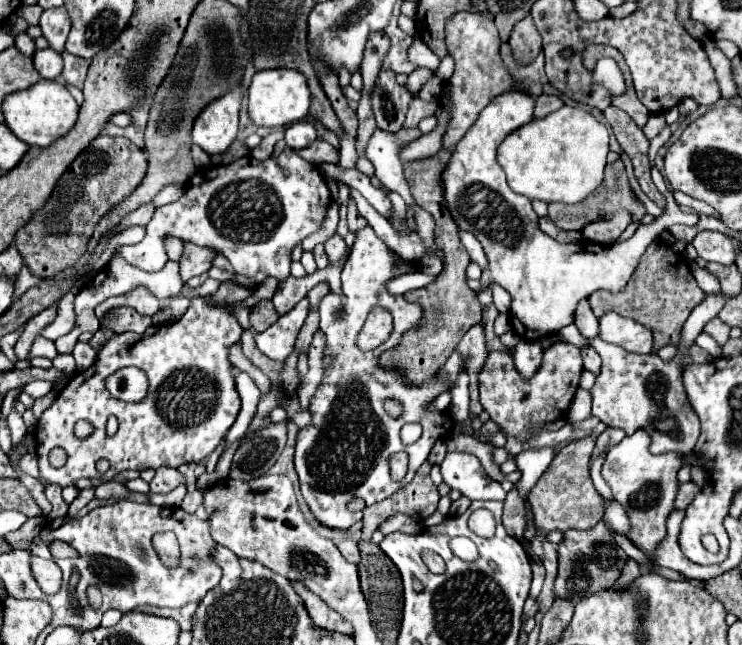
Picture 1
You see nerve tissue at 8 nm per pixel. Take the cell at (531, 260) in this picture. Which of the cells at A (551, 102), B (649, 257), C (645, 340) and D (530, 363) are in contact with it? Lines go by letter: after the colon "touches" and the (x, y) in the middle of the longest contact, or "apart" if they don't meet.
A: touches (533, 109)
B: touches (631, 276)
C: apart
D: touches (529, 340)

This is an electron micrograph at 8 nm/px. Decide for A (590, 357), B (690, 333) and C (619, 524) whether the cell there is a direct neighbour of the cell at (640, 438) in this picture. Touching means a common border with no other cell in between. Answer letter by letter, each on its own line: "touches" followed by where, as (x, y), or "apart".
A: apart
B: touches (650, 443)
C: touches (626, 514)

